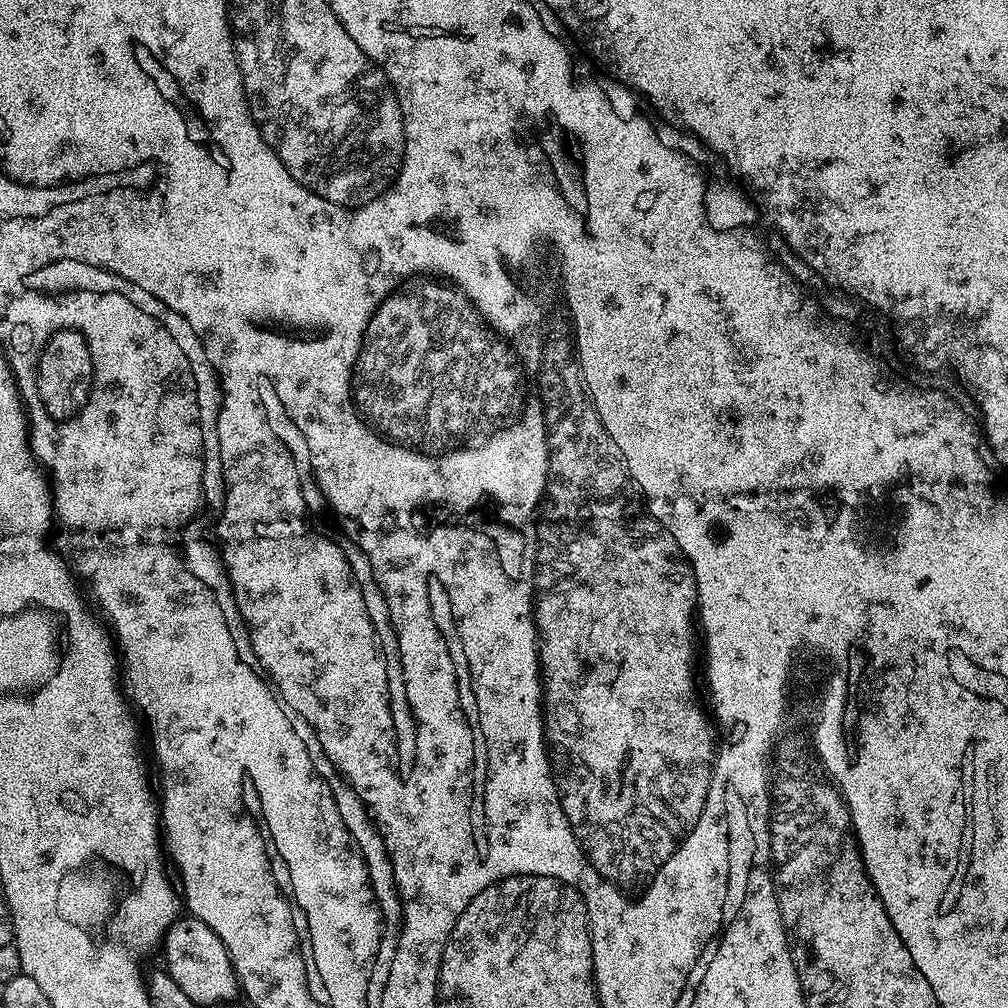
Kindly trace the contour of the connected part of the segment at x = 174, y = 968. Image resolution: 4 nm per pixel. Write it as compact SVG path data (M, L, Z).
M191 914L181 915L168 927L162 941L163 948L163 967L196 1005L220 1004L223 1000L238 996L240 980L230 962L230 954L226 946L222 946L222 938L218 938L218 934L214 934L206 922Z

